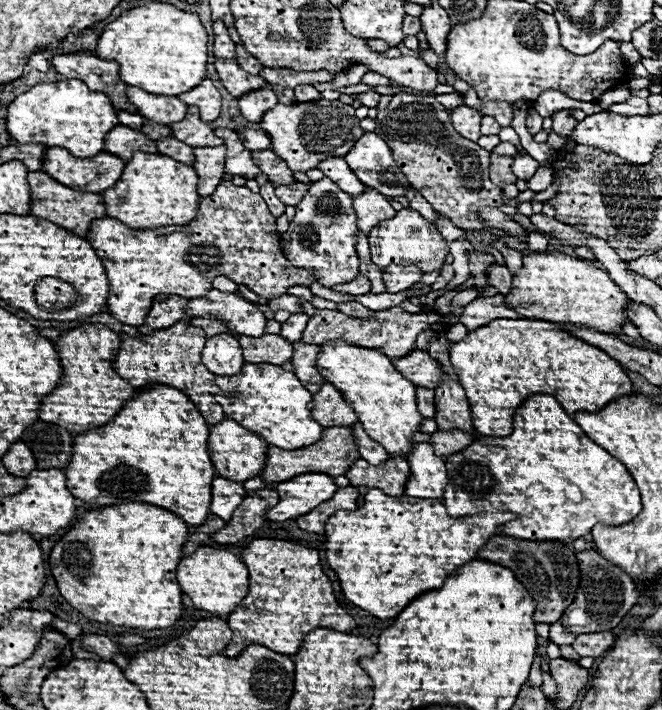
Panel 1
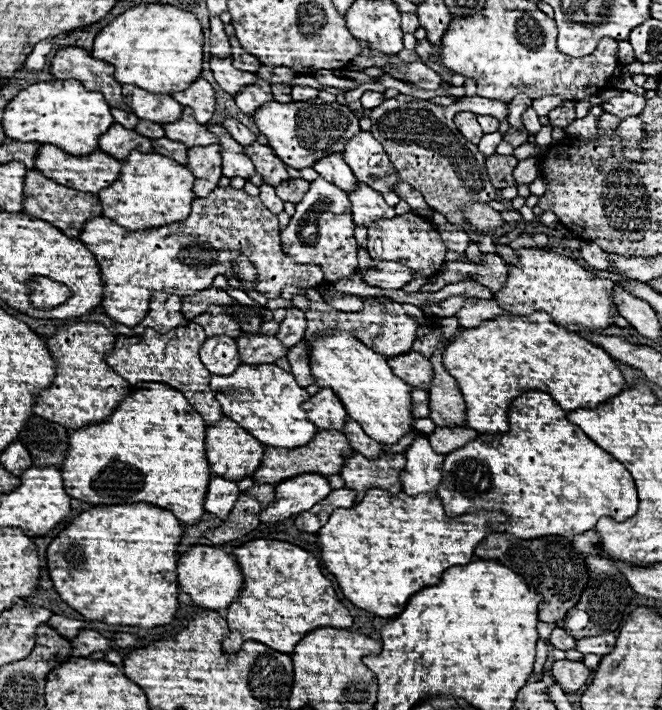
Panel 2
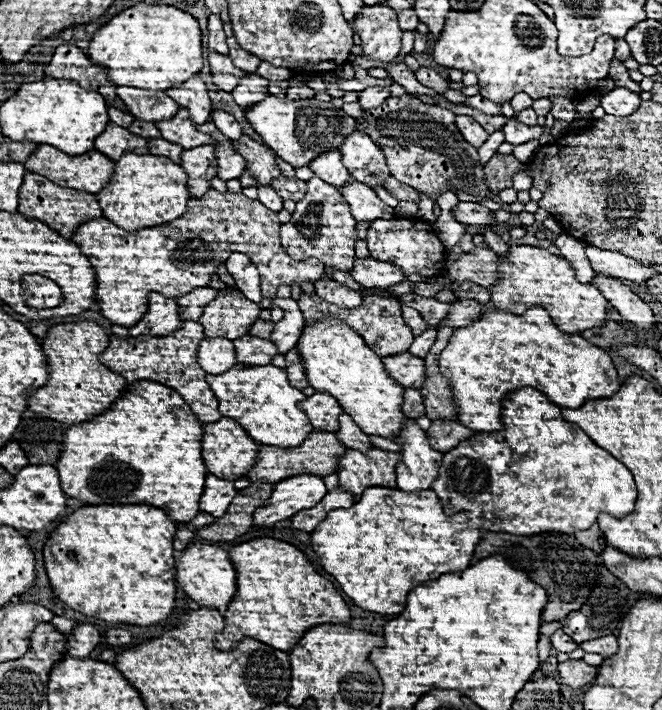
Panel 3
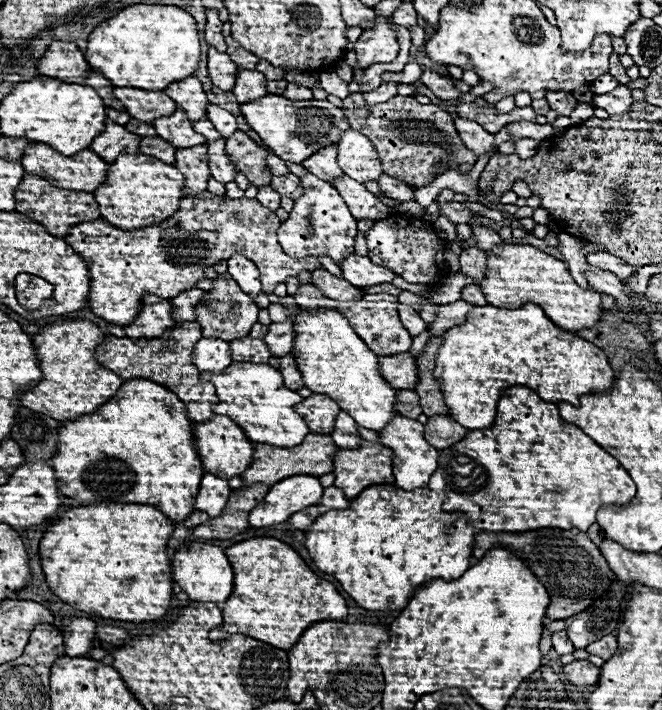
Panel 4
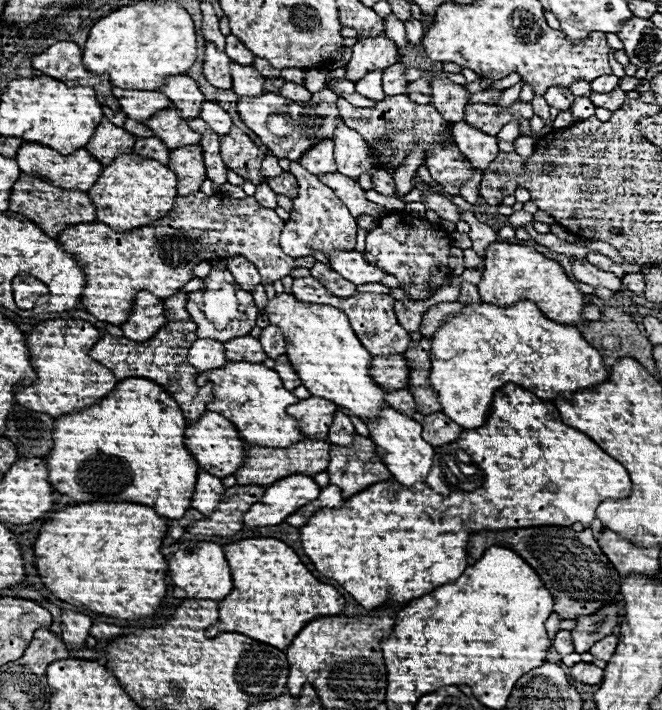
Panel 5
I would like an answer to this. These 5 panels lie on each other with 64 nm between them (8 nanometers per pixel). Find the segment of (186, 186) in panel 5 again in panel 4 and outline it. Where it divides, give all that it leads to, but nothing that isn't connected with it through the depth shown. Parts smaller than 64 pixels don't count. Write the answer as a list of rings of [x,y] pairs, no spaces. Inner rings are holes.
[[[208,146],[176,150],[174,166],[186,176],[186,186],[184,186],[186,196],[198,196],[198,194],[206,192],[208,180],[210,180]]]

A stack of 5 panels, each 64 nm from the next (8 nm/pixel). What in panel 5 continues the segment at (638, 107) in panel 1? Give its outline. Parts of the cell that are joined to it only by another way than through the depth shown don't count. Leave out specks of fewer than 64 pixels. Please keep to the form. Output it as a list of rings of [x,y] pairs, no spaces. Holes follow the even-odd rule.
[[[614,88],[614,90],[608,92],[608,94],[596,94],[596,92],[592,92],[592,94],[590,94],[590,100],[592,100],[594,106],[598,106],[598,108],[606,108],[606,110],[610,110],[610,112],[616,112],[616,110],[620,110],[622,104],[626,102],[626,92],[620,90],[620,88]]]

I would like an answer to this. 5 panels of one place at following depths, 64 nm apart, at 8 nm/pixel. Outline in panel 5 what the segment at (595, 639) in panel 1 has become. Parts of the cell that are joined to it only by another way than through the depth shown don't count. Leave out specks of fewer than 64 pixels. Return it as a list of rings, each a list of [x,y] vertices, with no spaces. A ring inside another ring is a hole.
[[[608,636],[608,638],[602,638],[600,642],[596,642],[592,648],[590,648],[590,654],[600,658],[600,660],[610,660],[614,650],[616,650],[616,644],[618,644],[618,638],[616,636]]]

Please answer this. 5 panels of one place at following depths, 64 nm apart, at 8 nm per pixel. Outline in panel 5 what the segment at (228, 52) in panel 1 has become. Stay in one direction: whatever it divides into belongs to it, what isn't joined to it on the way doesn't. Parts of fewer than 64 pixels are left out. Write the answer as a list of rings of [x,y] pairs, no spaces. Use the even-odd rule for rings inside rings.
[[[202,2],[200,6],[202,6],[202,16],[204,16],[204,20],[202,20],[202,36],[206,38],[206,42],[214,42],[216,48],[222,52],[224,50],[224,36],[222,36],[220,28],[218,28],[220,20],[214,14],[212,6],[208,6],[206,2]]]

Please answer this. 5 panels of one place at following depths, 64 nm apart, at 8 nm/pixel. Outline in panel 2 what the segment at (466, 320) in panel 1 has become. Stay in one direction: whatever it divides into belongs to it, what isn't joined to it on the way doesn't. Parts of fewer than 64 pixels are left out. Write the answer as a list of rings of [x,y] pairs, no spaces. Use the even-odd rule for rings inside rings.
[[[468,298],[464,306],[458,310],[456,318],[462,328],[476,328],[486,320],[492,320],[496,316],[508,316],[510,312],[502,310],[498,302],[492,300],[482,300],[482,298]]]

